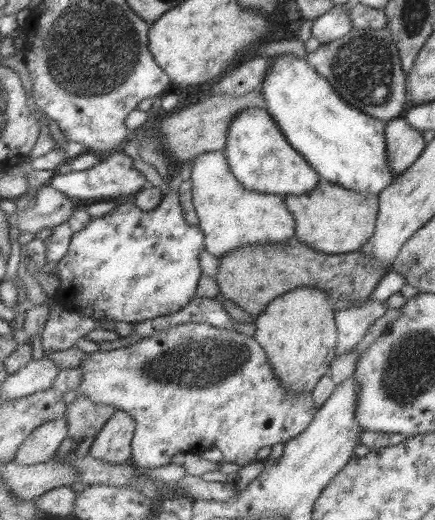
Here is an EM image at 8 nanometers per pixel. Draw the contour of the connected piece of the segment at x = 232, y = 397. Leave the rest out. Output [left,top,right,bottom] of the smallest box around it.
[76,323,317,468]

